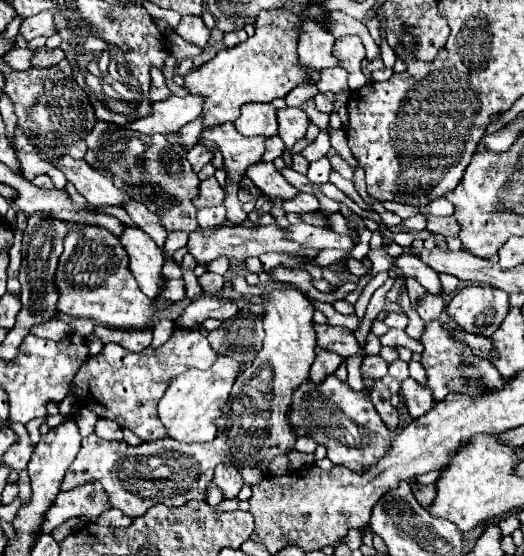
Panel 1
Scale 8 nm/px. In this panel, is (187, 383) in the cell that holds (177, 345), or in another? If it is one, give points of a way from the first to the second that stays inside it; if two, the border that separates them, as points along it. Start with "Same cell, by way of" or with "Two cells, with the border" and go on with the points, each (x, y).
Two cells, with the border (167, 437), (167, 430), (157, 415), (157, 407), (169, 388), (171, 381), (191, 369), (208, 370), (216, 362), (217, 356)

